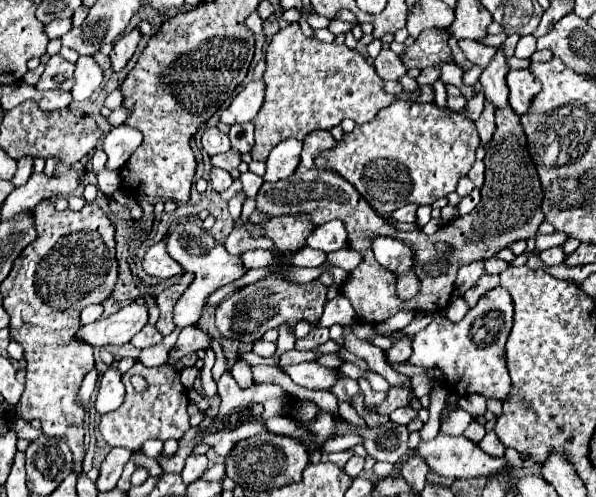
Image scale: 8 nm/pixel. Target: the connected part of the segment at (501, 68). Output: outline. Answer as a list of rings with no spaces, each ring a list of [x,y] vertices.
[[[498,48],[496,54],[492,56],[490,64],[484,68],[480,76],[480,84],[486,92],[486,98],[496,106],[502,108],[508,104],[508,84],[506,84],[506,74],[510,72],[504,50]]]

